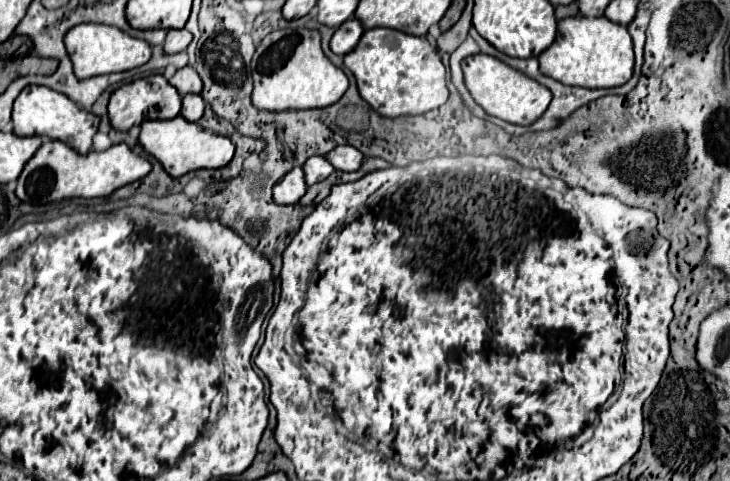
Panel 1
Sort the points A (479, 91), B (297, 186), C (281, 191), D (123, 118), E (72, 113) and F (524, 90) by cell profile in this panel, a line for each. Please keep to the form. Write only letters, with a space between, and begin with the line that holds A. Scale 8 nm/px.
A F
B C
D
E

